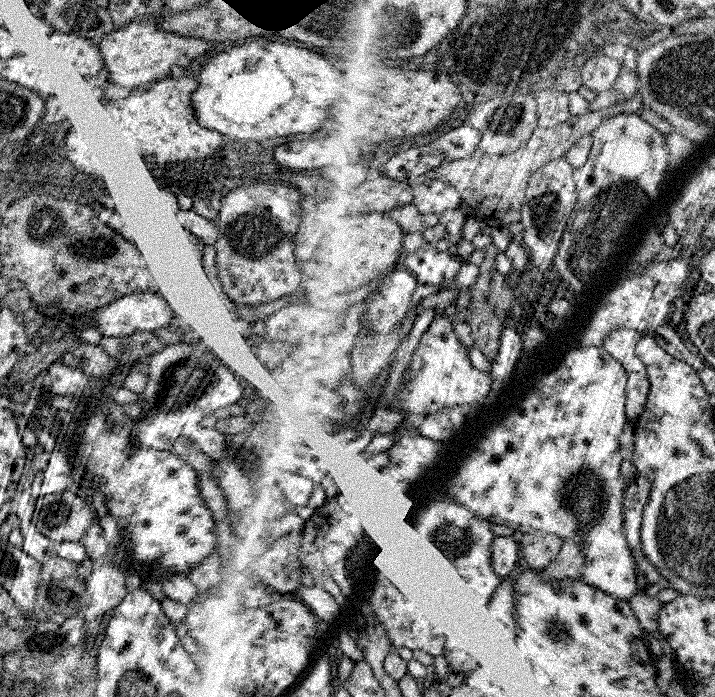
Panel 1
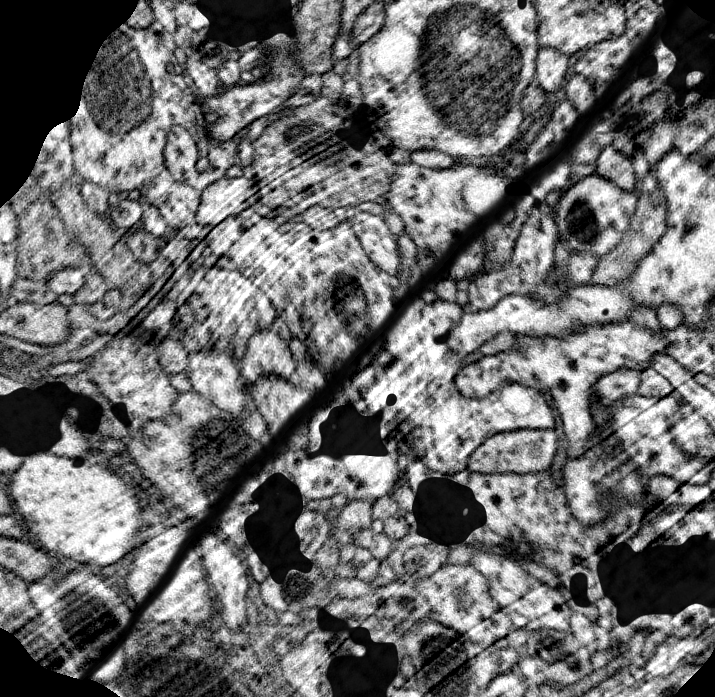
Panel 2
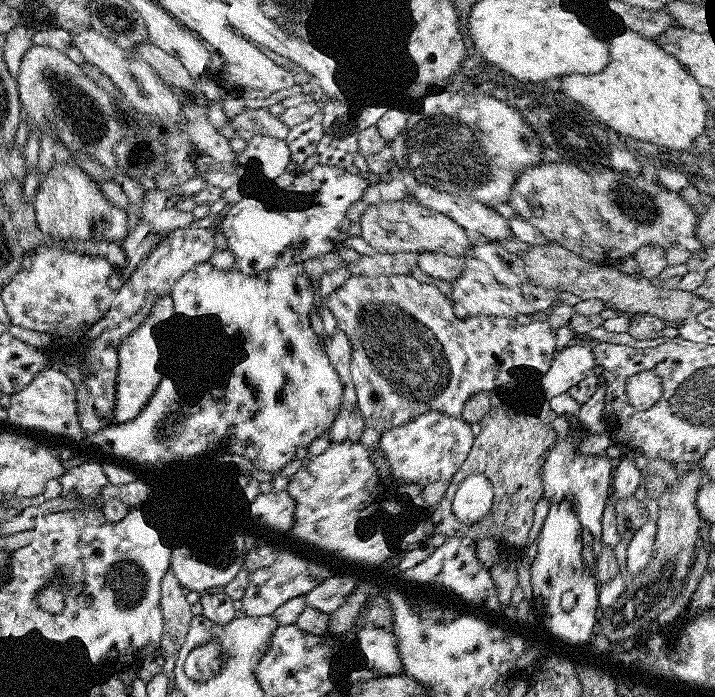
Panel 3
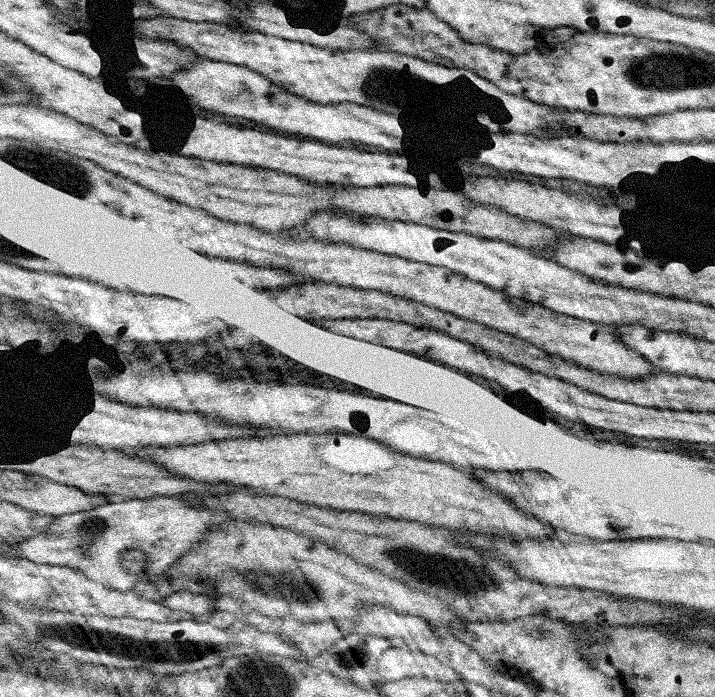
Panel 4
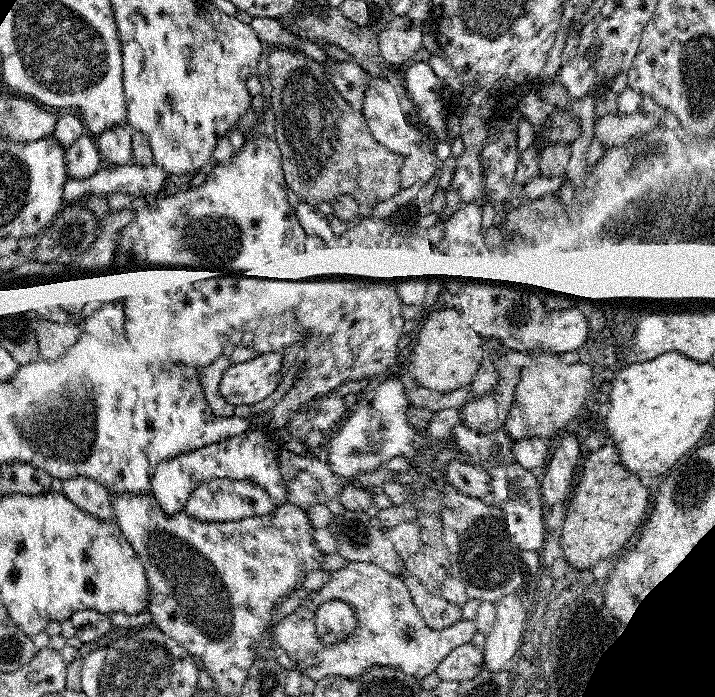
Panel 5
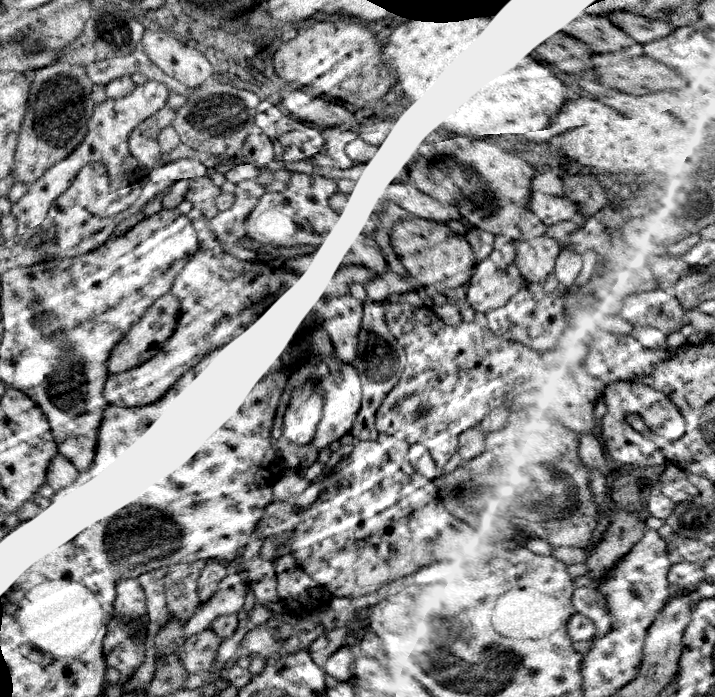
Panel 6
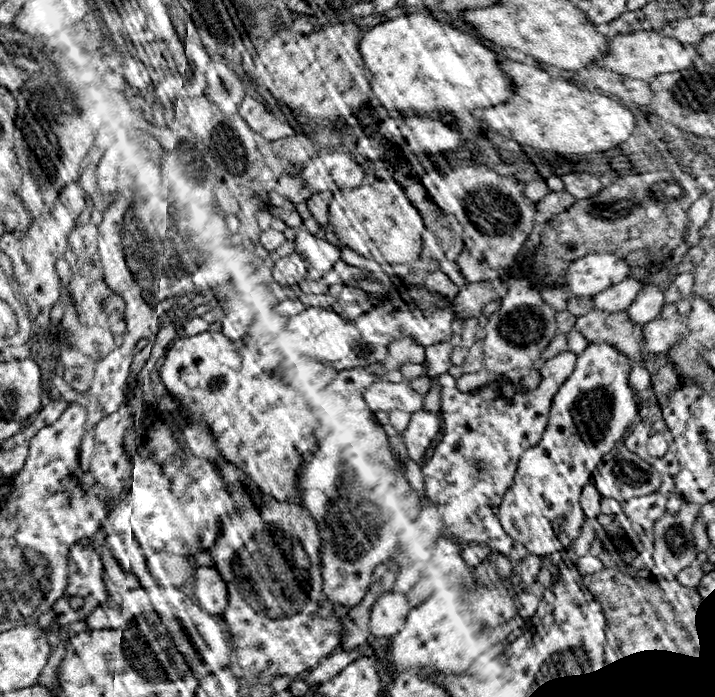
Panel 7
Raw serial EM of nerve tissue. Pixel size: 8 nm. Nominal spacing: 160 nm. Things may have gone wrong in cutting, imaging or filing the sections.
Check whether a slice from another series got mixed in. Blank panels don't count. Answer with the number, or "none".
4

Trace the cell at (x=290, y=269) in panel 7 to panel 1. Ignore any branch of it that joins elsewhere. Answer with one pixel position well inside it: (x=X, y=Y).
(x=431, y=268)

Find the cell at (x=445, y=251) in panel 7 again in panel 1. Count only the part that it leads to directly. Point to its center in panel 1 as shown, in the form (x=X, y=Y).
(x=306, y=239)

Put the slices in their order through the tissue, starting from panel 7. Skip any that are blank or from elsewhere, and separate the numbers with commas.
7, 1, 5, 6, 2, 3

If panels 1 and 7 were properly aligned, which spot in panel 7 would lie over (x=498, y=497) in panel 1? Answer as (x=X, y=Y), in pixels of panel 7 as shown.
(x=218, y=524)

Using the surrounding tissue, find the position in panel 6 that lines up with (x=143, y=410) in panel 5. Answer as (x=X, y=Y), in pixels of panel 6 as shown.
(x=226, y=476)

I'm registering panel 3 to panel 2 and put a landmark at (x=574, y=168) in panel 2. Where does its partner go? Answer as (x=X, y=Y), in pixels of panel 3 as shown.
(x=242, y=574)

